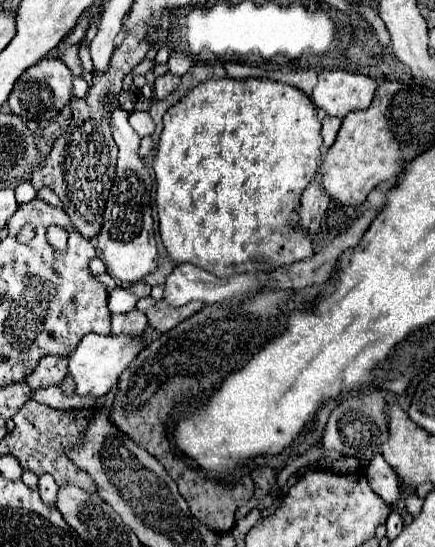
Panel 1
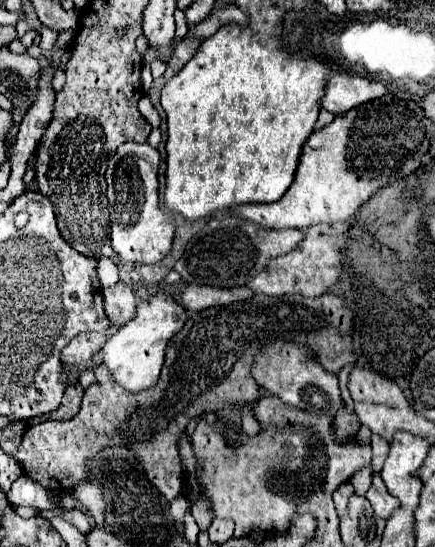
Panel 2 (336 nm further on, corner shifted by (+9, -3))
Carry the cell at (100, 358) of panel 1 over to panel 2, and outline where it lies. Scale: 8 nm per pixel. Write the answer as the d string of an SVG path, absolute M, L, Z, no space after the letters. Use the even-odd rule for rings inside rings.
M156 293L150 297L150 301L138 303L138 315L128 321L124 327L120 327L100 349L98 363L104 365L114 381L124 387L130 393L150 389L158 377L164 363L164 349L166 343L184 327L186 323L186 311L174 303L174 299L166 293Z

